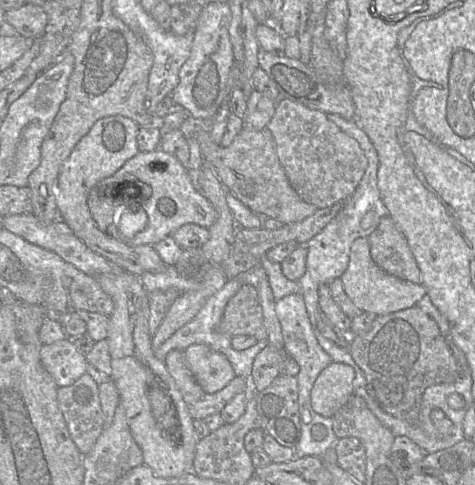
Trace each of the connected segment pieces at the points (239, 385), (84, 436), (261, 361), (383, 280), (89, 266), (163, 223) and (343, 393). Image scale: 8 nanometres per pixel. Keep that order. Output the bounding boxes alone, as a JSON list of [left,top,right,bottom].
[[165,350,249,420],[57,373,104,455],[251,344,287,392],[341,238,426,316],[3,213,124,276],[101,148,217,246],[311,363,354,417]]

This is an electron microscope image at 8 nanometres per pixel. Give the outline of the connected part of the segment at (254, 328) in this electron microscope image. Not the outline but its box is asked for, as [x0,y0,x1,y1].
[217,283,267,341]

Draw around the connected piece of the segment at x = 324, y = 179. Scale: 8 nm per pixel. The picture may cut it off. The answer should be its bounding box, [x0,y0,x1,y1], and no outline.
[266,99,367,209]

